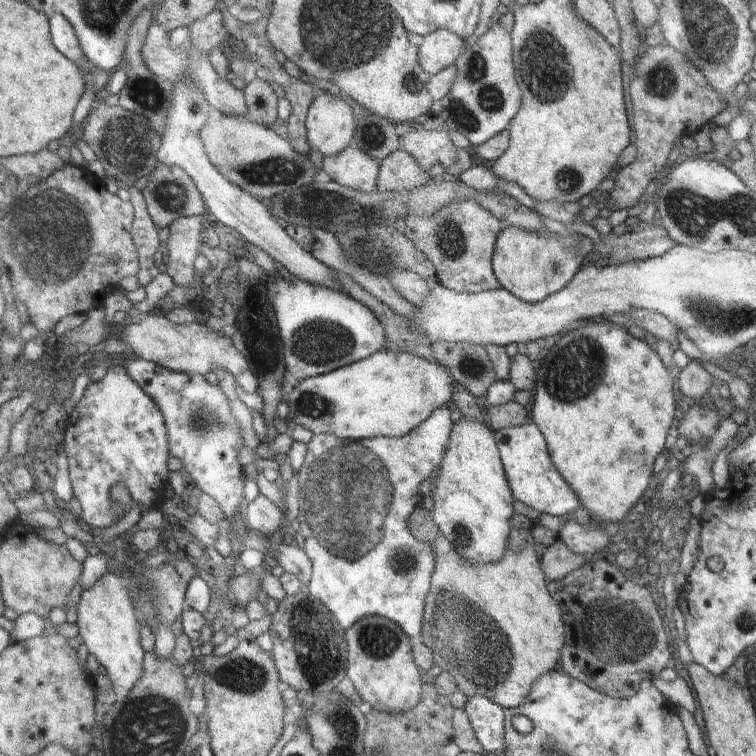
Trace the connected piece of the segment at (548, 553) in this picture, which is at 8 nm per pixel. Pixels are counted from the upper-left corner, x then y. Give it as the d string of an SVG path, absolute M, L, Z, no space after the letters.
M557 538L554 543L545 548L542 560L543 569L547 573L548 580L559 581L569 572L580 568L588 560L588 557L570 552L566 543Z

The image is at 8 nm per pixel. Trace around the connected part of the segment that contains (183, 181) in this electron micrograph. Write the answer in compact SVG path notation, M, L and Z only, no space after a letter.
M160 163L152 178L144 194L159 227L168 228L177 218L202 216L207 212L202 195L182 168Z

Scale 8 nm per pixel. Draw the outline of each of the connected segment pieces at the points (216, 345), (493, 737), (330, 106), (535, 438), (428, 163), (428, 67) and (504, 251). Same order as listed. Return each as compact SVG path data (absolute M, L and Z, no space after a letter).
M165 313L148 314L148 317L140 322L128 319L123 330L123 340L134 350L136 356L164 365L164 368L186 374L204 375L215 368L224 368L237 382L237 385L246 394L258 394L261 381L259 374L250 365L247 357L235 347L235 344L220 332L215 332L201 323L177 324L165 315Z
M472 696L466 703L478 742L486 754L500 754L506 747L506 710L489 697Z
M316 93L306 117L306 132L310 146L318 148L322 156L336 156L351 146L354 136L354 118L350 106L334 93Z
M534 421L532 424L498 429L495 431L495 440L498 442L503 467L516 500L530 506L542 516L564 517L580 507L579 496L576 496L575 489L564 480L563 473L556 468L546 438Z
M423 128L417 132L406 132L404 136L399 136L401 148L412 154L423 169L430 169L436 164L440 164L445 169L448 177L458 179L463 172L472 166L471 149L456 147L450 139L448 131L428 131Z
M446 29L436 30L423 37L420 61L423 70L430 76L454 64L465 48L463 38Z
M504 226L500 233L500 244L496 244L496 276L500 276L500 284L520 300L530 304L539 303L547 296L562 291L578 270L587 264L589 245L567 246L560 244L554 236L530 232L518 226Z

